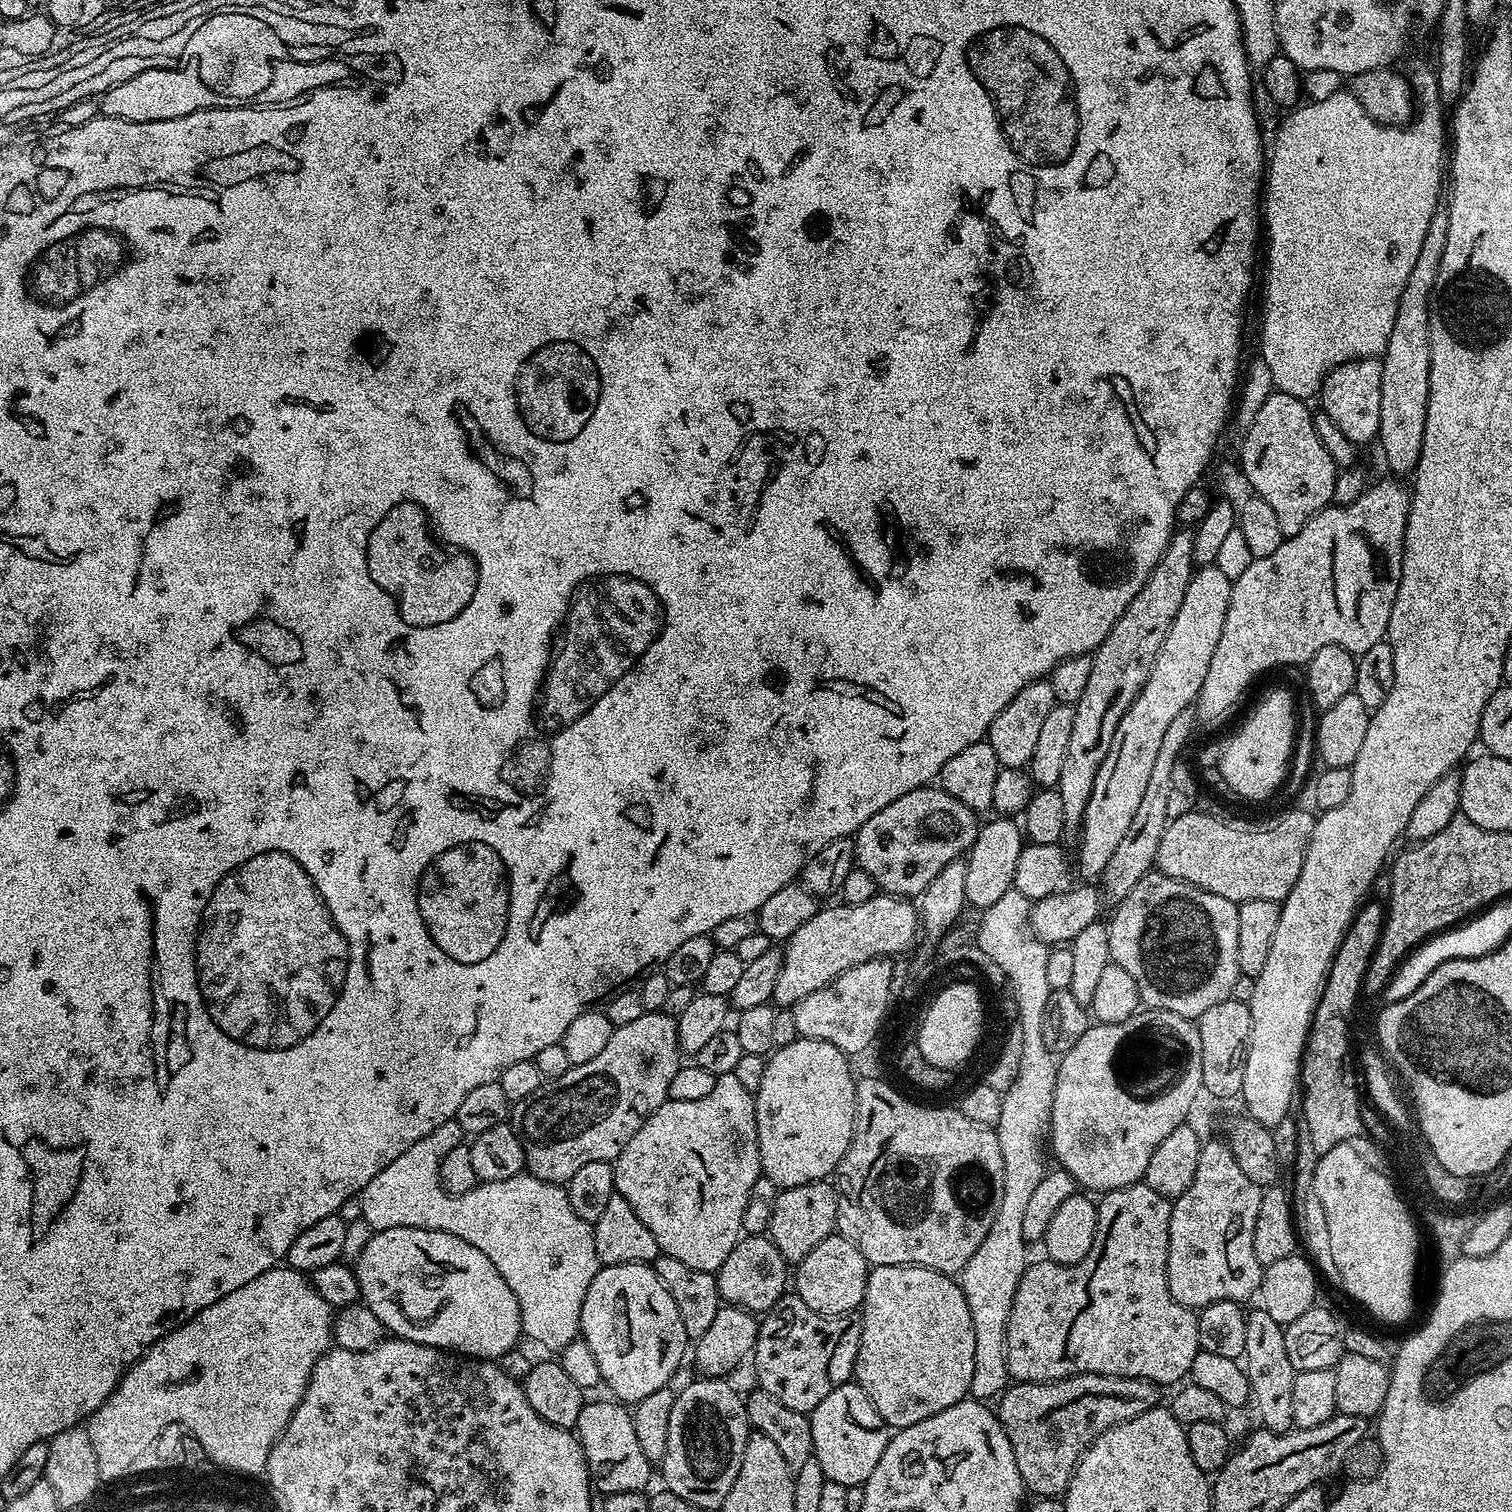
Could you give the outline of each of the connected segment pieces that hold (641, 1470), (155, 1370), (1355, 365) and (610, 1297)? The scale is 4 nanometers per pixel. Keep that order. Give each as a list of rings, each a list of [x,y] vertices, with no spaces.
[[[589,1399],[578,1414],[574,1429],[588,1463],[588,1476],[592,1479],[593,1489],[604,1496],[644,1492],[652,1476],[653,1461],[642,1454],[638,1438],[634,1435],[631,1411],[623,1403],[607,1399]]]
[[[277,1266],[268,1272],[258,1274],[258,1278],[254,1278],[254,1282],[246,1282],[246,1286],[238,1286],[238,1290],[233,1290],[231,1294],[226,1294],[222,1298],[218,1298],[218,1302],[214,1302],[210,1306],[206,1306],[206,1310],[202,1310],[197,1316],[192,1317],[190,1320],[185,1320],[181,1328],[176,1328],[174,1331],[168,1333],[167,1336],[160,1339],[158,1343],[151,1344],[148,1347],[148,1351],[145,1352],[144,1357],[142,1357],[136,1364],[133,1364],[132,1367],[125,1372],[123,1378],[116,1383],[116,1389],[112,1391],[110,1398],[106,1398],[106,1402],[102,1402],[102,1406],[98,1406],[96,1413],[94,1413],[93,1416],[89,1416],[86,1421],[86,1427],[88,1429],[88,1433],[90,1434],[90,1442],[93,1444],[94,1454],[98,1458],[98,1474],[100,1475],[101,1481],[108,1482],[108,1480],[113,1480],[116,1482],[120,1480],[119,1475],[121,1472],[125,1472],[125,1470],[132,1472],[136,1461],[145,1459],[145,1457],[151,1453],[148,1451],[151,1450],[152,1443],[159,1438],[160,1431],[162,1431],[167,1424],[174,1423],[175,1420],[184,1420],[185,1426],[192,1431],[190,1432],[191,1439],[202,1439],[203,1445],[201,1447],[208,1448],[212,1452],[212,1456],[216,1456],[220,1460],[220,1464],[233,1464],[233,1466],[236,1466],[238,1456],[242,1456],[242,1454],[244,1454],[244,1452],[246,1452],[246,1450],[248,1450],[248,1448],[254,1444],[254,1440],[256,1440],[256,1438],[258,1438],[258,1436],[260,1436],[260,1434],[266,1430],[266,1426],[270,1424],[270,1420],[272,1420],[276,1414],[280,1414],[280,1412],[282,1412],[282,1408],[286,1406],[286,1402],[288,1402],[290,1398],[292,1398],[292,1400],[297,1400],[297,1402],[302,1402],[304,1391],[308,1385],[308,1380],[312,1376],[314,1366],[320,1361],[321,1358],[323,1358],[324,1353],[327,1352],[329,1348],[333,1347],[334,1341],[332,1338],[332,1321],[334,1319],[334,1310],[327,1304],[326,1301],[323,1300],[322,1297],[319,1296],[319,1294],[316,1293],[316,1290],[312,1287],[311,1283],[304,1282],[304,1284],[300,1284],[300,1280],[302,1280],[301,1273],[295,1272],[293,1268],[289,1268],[287,1266]]]
[[[1379,359],[1351,360],[1339,364],[1334,371],[1324,377],[1318,393],[1319,407],[1330,420],[1346,434],[1346,438],[1357,446],[1363,446],[1380,435],[1380,415],[1382,414],[1382,363]]]
[[[609,1264],[586,1290],[586,1302],[582,1302],[580,1336],[590,1346],[594,1358],[598,1358],[600,1379],[613,1397],[625,1405],[634,1406],[642,1398],[662,1390],[673,1382],[672,1375],[680,1368],[684,1355],[689,1355],[690,1341],[682,1326],[682,1314],[678,1314],[676,1300],[670,1298],[670,1290],[658,1278],[655,1267],[647,1264]]]

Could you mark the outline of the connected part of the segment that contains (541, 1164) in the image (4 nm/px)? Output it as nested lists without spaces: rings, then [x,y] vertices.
[[[663,1010],[644,1012],[629,1025],[613,1027],[610,1042],[602,1054],[590,1062],[574,1064],[562,1078],[540,1083],[534,1094],[515,1101],[510,1108],[510,1123],[522,1142],[524,1166],[529,1176],[537,1176],[551,1184],[567,1185],[581,1166],[590,1162],[615,1162],[622,1154],[626,1142],[638,1134],[644,1120],[654,1114],[668,1099],[670,1081],[678,1074],[682,1063],[680,1039],[676,1033],[677,1017],[668,1016]]]

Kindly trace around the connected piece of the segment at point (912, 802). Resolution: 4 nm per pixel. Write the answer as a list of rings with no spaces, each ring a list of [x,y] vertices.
[[[925,786],[894,798],[890,806],[878,810],[854,834],[855,867],[866,870],[874,878],[877,889],[890,896],[905,898],[919,897],[934,882],[934,877],[950,862],[961,859],[976,840],[978,816],[971,808],[966,807],[958,798],[946,794],[939,786]]]

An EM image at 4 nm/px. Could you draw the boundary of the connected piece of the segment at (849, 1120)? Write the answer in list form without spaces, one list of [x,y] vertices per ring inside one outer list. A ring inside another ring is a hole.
[[[803,1038],[790,1042],[790,1046],[782,1046],[775,1049],[767,1057],[762,1074],[762,1086],[754,1093],[756,1097],[756,1121],[758,1122],[758,1150],[760,1151],[760,1170],[770,1182],[774,1182],[777,1189],[783,1190],[802,1186],[803,1184],[813,1184],[816,1180],[827,1181],[835,1173],[838,1162],[846,1154],[846,1150],[852,1141],[852,1131],[856,1128],[856,1086],[857,1077],[852,1077],[852,1068],[848,1065],[849,1057],[845,1053],[839,1052],[830,1042],[821,1040],[805,1040]]]

